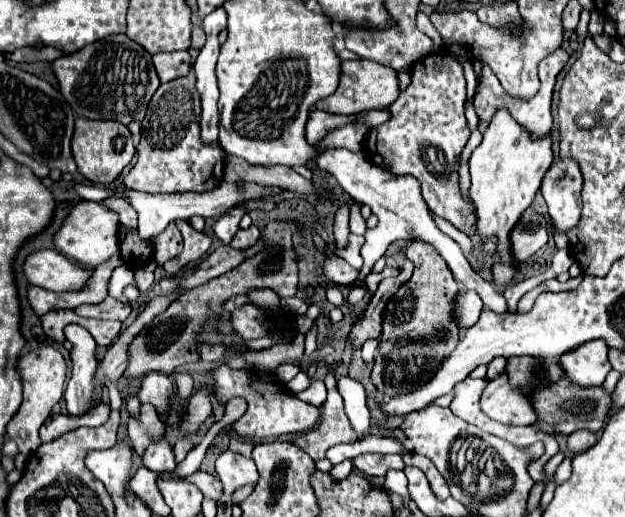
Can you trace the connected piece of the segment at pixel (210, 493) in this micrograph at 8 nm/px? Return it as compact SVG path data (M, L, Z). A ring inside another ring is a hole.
M195 472L191 476L187 476L189 482L193 482L205 498L213 498L213 500L219 500L223 496L223 486L221 486L221 480L217 480L215 476L207 474L207 472Z

